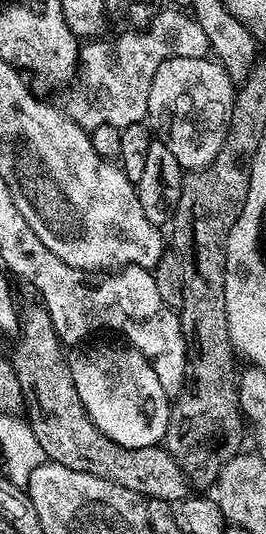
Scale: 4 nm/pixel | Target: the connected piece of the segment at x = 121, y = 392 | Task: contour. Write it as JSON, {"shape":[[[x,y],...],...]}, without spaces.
{"shape":[[[130,346],[123,348],[87,348],[70,357],[73,386],[77,386],[77,398],[85,406],[89,418],[113,442],[122,448],[153,448],[163,444],[165,430],[169,426],[172,397],[165,394],[153,366],[146,358]]]}

